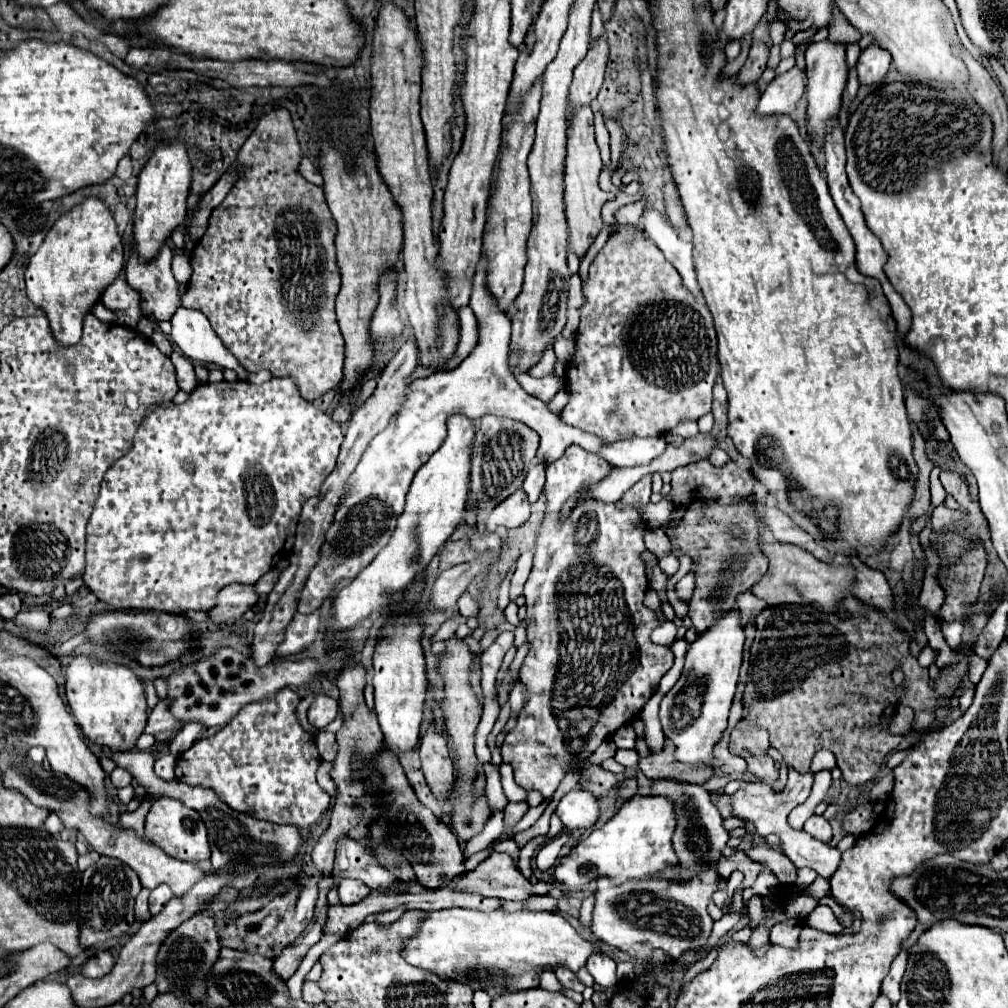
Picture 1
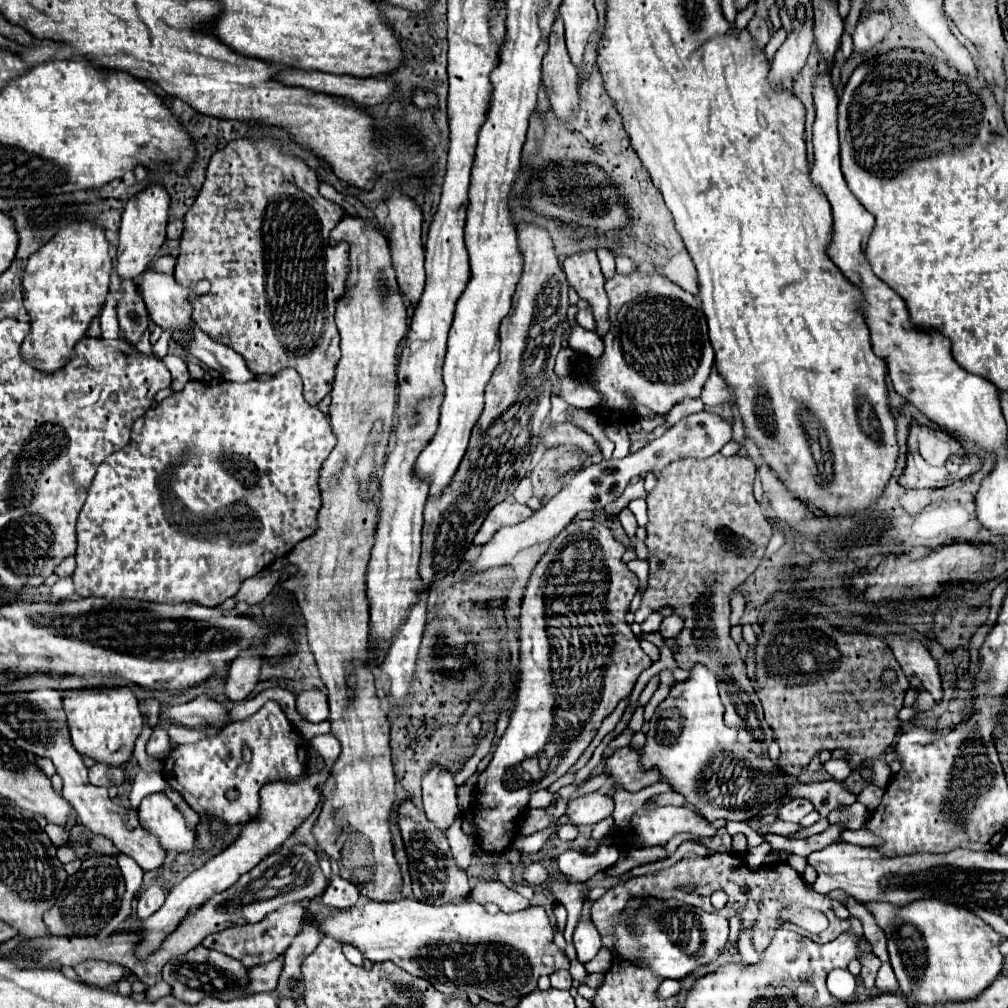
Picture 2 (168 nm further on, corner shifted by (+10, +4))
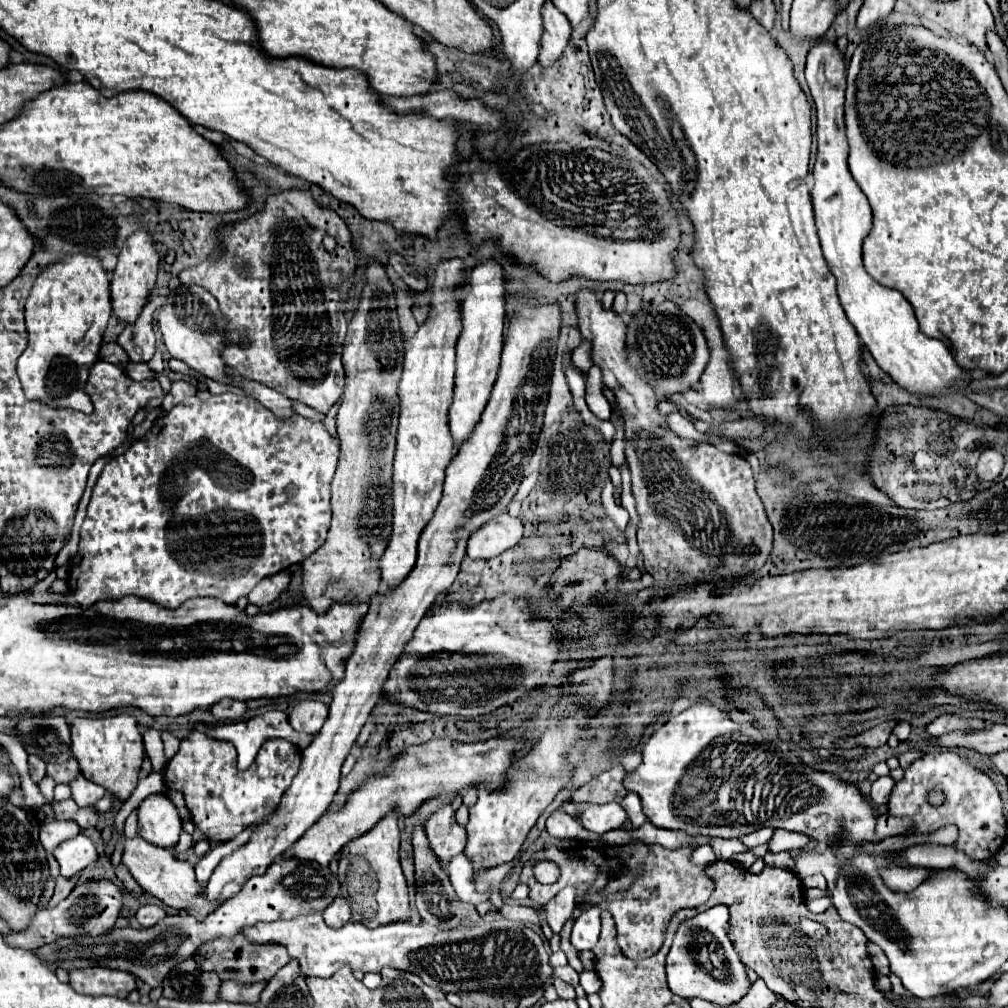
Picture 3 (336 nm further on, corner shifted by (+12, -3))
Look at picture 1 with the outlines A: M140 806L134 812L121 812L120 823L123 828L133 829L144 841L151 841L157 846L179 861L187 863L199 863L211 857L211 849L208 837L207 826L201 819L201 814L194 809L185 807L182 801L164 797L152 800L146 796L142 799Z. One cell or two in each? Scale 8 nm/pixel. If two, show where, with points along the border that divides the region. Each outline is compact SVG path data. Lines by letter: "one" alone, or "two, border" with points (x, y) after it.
A: two, border (153, 800), (150, 803), (143, 823), (144, 835), (149, 840)

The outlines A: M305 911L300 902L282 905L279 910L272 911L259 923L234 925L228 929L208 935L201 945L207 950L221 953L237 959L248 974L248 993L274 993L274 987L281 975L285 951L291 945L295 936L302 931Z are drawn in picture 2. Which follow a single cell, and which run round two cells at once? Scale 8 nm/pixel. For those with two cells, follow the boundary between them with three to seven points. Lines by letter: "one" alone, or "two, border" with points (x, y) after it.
A: two, border (283, 956), (280, 955), (273, 960), (255, 965), (247, 971)

